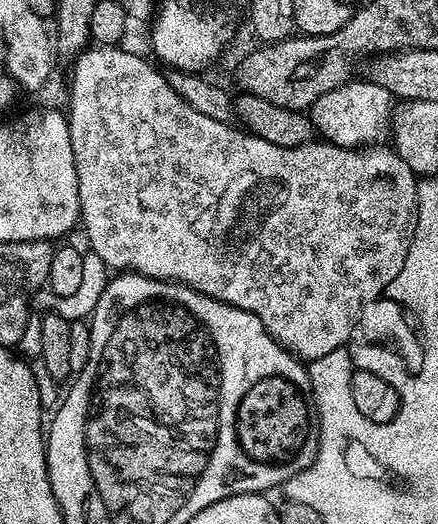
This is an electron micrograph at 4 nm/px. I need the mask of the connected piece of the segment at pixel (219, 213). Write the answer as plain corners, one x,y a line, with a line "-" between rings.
119,45
88,46
86,51
75,56
75,68
69,76
70,95
65,114
77,165
81,231
83,227
89,251
97,254
112,272
148,275
154,279
166,279
168,283
183,283
217,301
253,313
261,325
265,325
268,333
298,359
310,361
325,357
325,353
333,353
333,349
344,346
352,338
350,325
360,304
385,291
389,281
401,273
405,257
409,257
409,245
415,236
419,216
419,188
413,169
409,169
399,154
387,145
368,145
356,149
339,147
326,141
312,141
296,147
282,147
238,126
215,121
182,99
171,88
168,76
150,58
142,59
123,49

